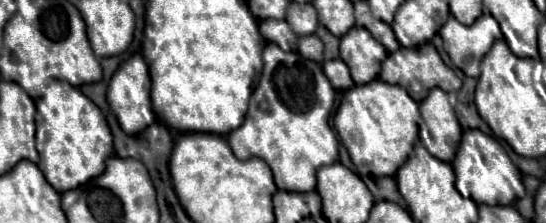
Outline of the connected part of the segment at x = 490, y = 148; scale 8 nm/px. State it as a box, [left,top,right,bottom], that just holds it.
[453,130,525,206]

